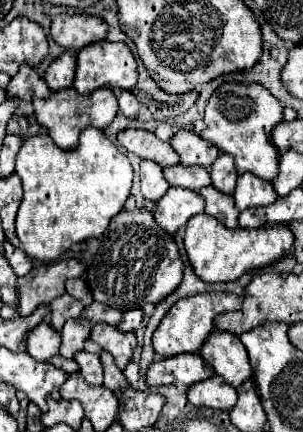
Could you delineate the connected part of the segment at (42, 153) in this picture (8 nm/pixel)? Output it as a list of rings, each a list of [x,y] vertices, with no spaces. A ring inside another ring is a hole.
[[[94,126],[82,130],[74,150],[58,148],[48,134],[26,138],[16,158],[16,172],[24,186],[16,234],[22,250],[38,262],[54,262],[74,242],[100,236],[110,218],[124,208],[132,186],[130,160]]]

